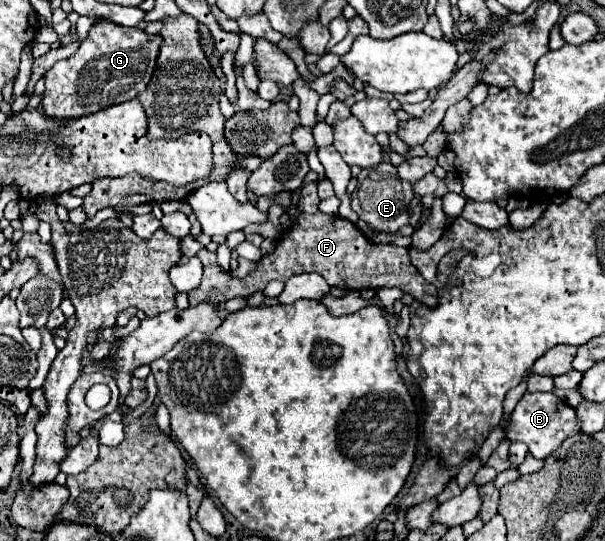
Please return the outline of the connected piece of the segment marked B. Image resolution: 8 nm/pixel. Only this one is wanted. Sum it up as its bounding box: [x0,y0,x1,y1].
[507,393,581,459]

